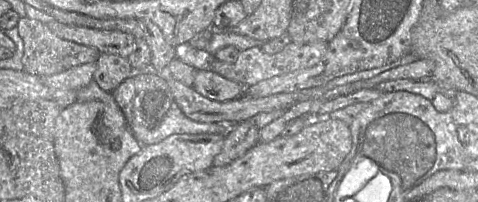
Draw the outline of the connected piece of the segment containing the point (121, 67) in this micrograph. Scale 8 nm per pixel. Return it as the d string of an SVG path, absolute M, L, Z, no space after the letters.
M99 53L95 63L93 80L107 92L112 93L121 82L133 75L128 59L119 55Z

